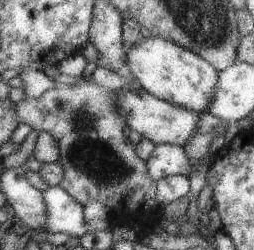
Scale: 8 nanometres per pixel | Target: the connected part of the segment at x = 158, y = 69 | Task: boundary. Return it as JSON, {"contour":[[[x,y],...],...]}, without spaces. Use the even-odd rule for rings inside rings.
{"contour":[[[162,36],[144,37],[131,49],[125,48],[125,51],[125,71],[133,74],[142,89],[170,104],[191,109],[195,113],[207,113],[207,107],[213,101],[213,91],[217,87],[218,72],[215,67],[193,51],[181,48]]]}

